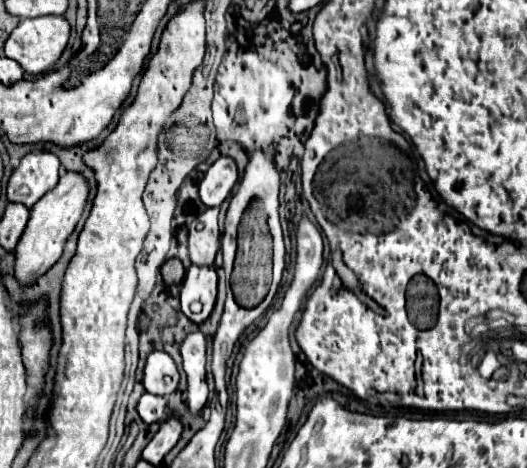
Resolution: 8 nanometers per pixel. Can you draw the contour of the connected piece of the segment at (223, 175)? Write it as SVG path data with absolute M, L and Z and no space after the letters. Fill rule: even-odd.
M221 156L205 174L199 194L205 206L221 206L221 202L231 194L237 182L237 166L229 156Z

